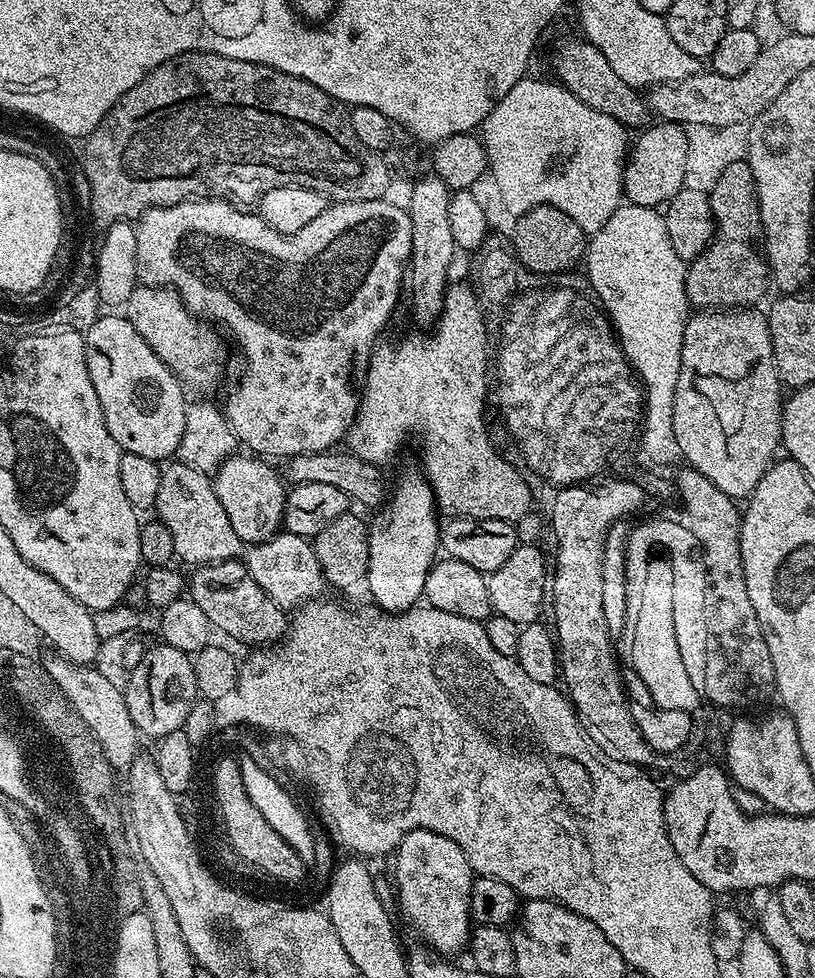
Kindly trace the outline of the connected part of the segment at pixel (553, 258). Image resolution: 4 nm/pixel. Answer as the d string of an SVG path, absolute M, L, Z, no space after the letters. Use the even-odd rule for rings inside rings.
M538 206L526 214L515 217L510 247L516 257L532 272L541 276L556 276L557 273L571 273L576 263L586 256L586 233L570 218L554 206Z

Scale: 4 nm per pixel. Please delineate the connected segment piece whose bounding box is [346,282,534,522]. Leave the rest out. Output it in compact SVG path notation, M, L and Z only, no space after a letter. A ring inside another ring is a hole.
M449 283L444 294L444 308L434 324L436 332L428 336L408 336L396 352L390 345L381 343L368 361L368 381L362 384L360 409L356 421L347 434L350 452L360 459L377 466L396 456L404 439L412 431L420 432L420 456L424 459L422 472L436 496L436 506L445 517L465 516L475 520L506 520L515 522L533 511L534 501L530 486L522 474L510 463L500 449L492 443L484 424L486 409L484 399L490 396L490 337L484 311L471 283Z

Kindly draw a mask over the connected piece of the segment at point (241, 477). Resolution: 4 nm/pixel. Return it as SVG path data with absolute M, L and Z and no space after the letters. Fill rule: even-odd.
M233 454L216 469L214 483L218 502L234 526L234 534L242 538L245 545L261 544L281 531L284 523L284 497L286 484L281 473L271 468L269 461L252 454Z

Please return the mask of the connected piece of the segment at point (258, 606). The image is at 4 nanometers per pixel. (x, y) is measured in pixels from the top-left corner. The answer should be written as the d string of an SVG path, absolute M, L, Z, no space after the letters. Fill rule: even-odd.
M239 559L202 564L193 572L196 573L192 580L190 576L186 584L187 595L194 602L198 602L217 633L225 632L232 640L252 644L248 646L272 646L285 639L290 627L285 609L278 607L268 597L266 590L262 590L262 586L258 586L258 582L250 578L250 570L246 570L246 566Z

